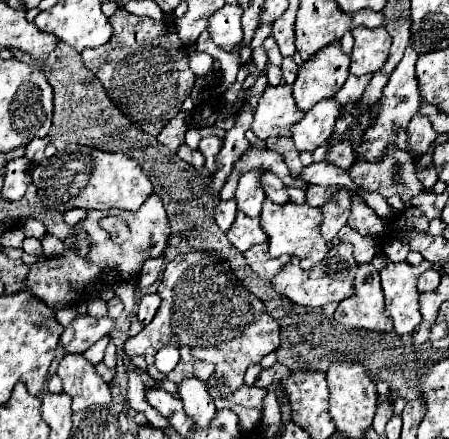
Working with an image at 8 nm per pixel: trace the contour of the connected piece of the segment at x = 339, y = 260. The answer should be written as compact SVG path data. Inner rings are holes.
M335 243L329 249L323 263L315 265L309 271L299 267L299 259L291 257L291 261L281 269L281 273L271 279L271 283L273 283L277 293L285 295L295 305L323 307L331 301L341 301L341 299L347 299L355 293L355 289L353 289L355 273L357 273L357 261L353 259L353 247L349 243Z

